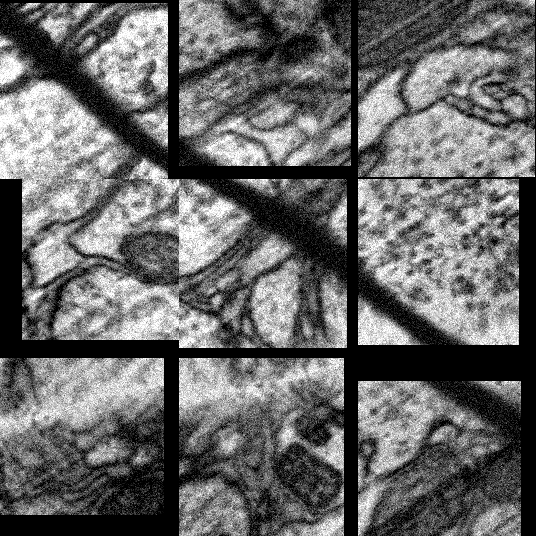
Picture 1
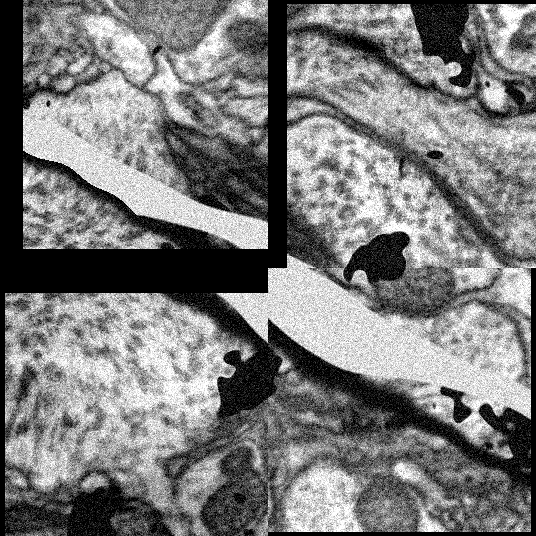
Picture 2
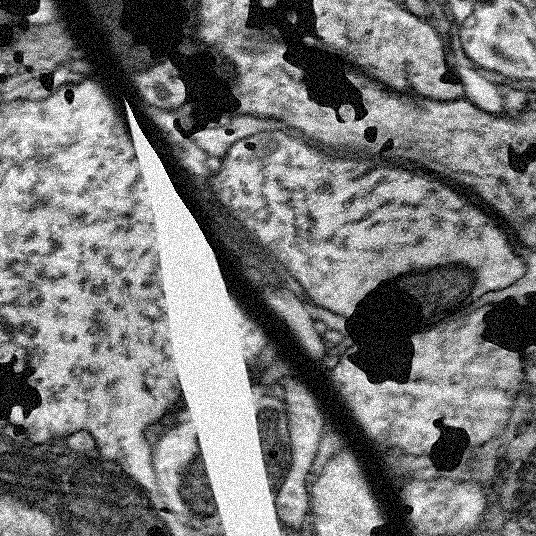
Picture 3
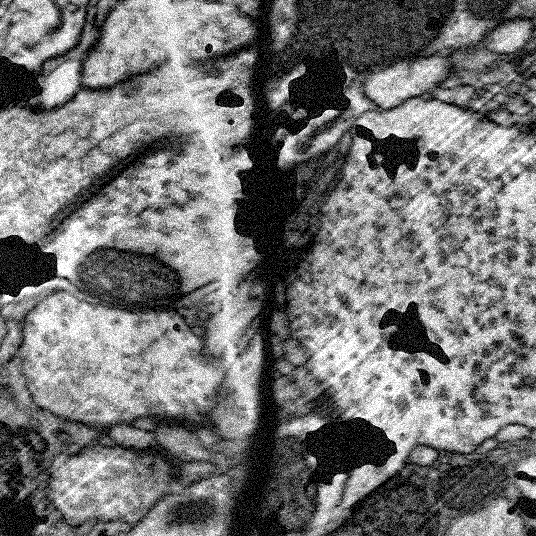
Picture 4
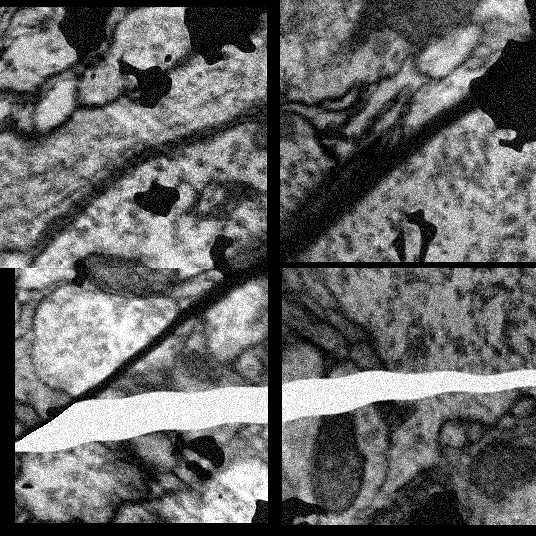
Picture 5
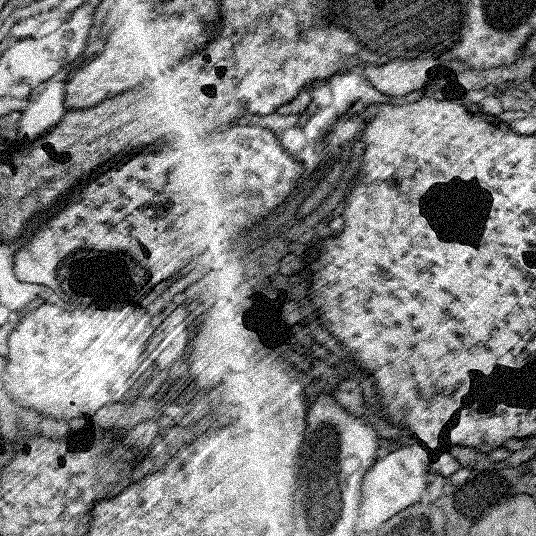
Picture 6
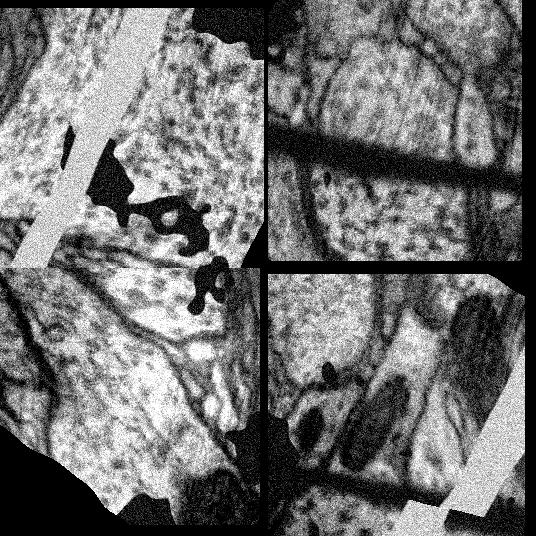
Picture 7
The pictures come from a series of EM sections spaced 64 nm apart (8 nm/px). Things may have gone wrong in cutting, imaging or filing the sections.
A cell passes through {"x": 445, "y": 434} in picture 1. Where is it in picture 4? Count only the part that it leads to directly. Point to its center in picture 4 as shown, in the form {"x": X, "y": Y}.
{"x": 423, "y": 455}

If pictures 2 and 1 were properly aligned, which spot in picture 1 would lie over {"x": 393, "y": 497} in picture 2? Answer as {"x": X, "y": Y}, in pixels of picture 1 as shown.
{"x": 128, "y": 493}

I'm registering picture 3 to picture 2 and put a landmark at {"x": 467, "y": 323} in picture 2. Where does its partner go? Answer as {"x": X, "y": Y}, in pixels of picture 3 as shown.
{"x": 469, "y": 329}

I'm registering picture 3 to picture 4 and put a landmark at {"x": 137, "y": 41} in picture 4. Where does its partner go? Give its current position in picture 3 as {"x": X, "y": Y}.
{"x": 406, "y": 59}

